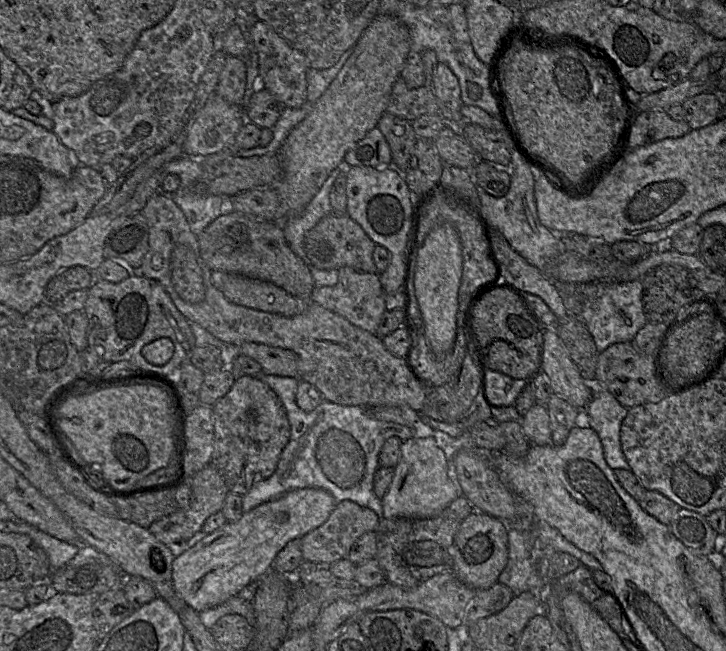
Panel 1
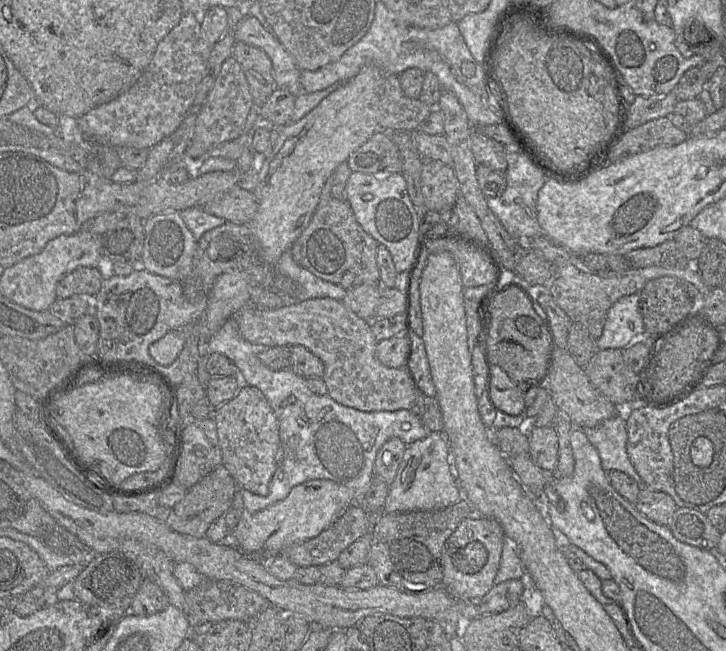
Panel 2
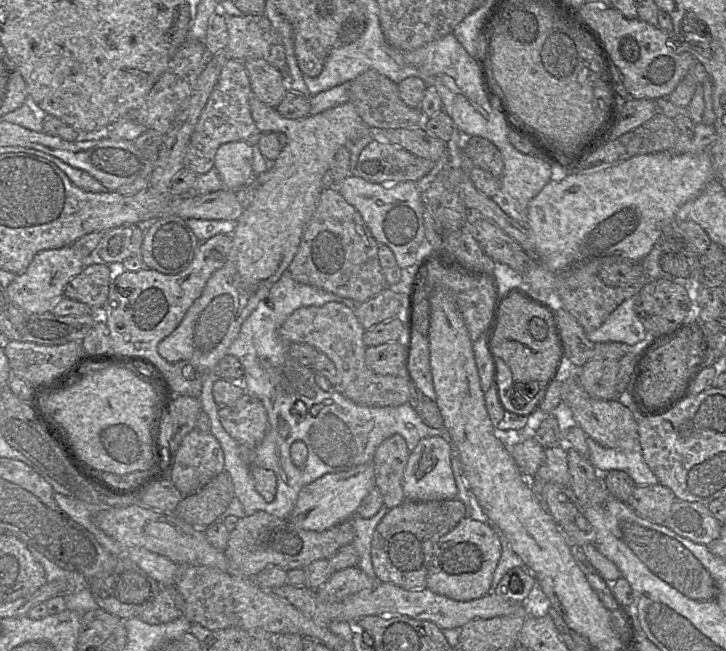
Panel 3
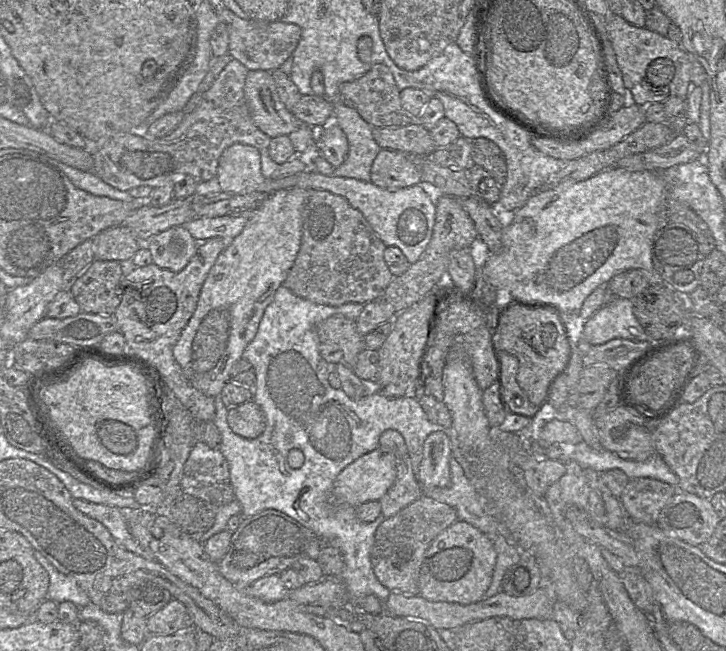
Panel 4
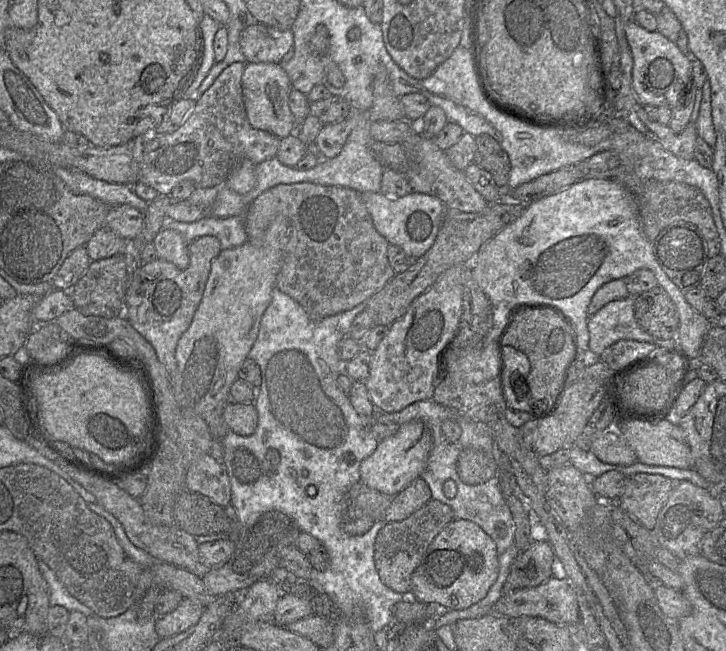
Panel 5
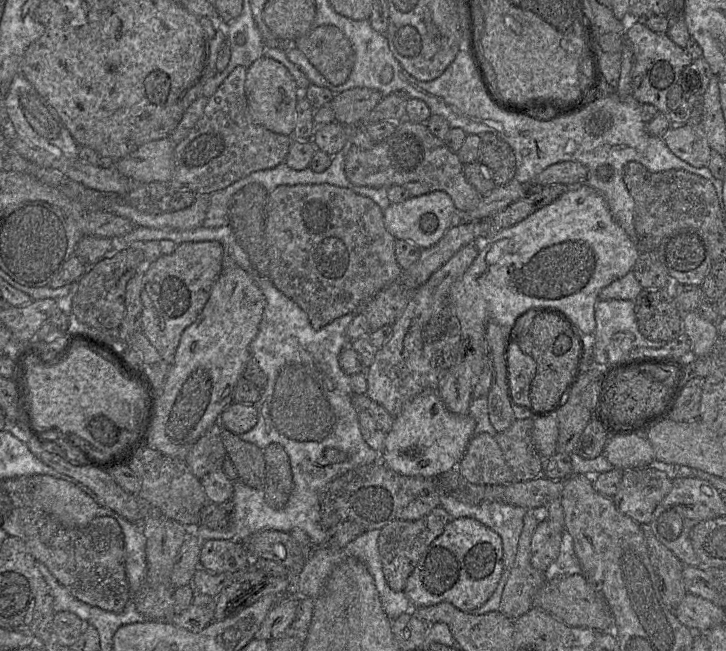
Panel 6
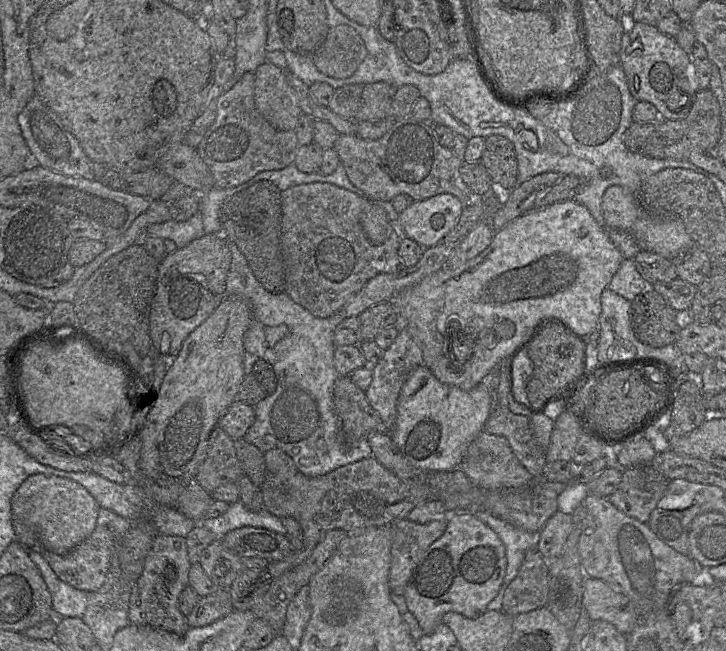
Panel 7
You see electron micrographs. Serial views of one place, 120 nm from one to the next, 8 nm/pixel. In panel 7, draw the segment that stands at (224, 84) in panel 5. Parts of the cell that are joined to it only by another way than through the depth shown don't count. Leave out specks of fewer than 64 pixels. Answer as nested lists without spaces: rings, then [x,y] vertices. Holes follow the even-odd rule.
[[[246,72],[228,91],[217,98],[217,115],[196,147],[214,177],[214,187],[238,186],[262,171],[291,165],[299,143],[294,130],[275,129],[257,110],[254,100],[255,74]]]

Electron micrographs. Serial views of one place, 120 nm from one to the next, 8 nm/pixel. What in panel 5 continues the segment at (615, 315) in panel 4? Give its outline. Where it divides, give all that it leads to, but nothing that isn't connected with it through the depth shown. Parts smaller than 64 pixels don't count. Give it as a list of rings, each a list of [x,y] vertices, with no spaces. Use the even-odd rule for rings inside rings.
[[[634,296],[610,301],[589,316],[587,321],[589,331],[588,346],[593,358],[599,358],[601,353],[619,340],[637,340],[654,343],[654,337],[644,331],[634,317]]]

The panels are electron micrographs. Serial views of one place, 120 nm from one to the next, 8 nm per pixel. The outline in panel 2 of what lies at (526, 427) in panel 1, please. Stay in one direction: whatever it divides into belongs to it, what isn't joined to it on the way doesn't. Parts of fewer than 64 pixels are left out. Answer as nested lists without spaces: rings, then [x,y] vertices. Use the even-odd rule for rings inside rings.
[[[554,426],[534,427],[528,436],[528,442],[534,464],[554,472],[558,463],[558,437]]]

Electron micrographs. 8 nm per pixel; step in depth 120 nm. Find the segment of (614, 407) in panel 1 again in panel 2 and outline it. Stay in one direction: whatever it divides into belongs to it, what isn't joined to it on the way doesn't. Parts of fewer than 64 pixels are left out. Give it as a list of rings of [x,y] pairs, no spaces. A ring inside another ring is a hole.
[[[617,413],[595,427],[582,428],[588,441],[596,449],[605,471],[618,470],[639,485],[642,480],[634,469],[627,453],[626,414]]]

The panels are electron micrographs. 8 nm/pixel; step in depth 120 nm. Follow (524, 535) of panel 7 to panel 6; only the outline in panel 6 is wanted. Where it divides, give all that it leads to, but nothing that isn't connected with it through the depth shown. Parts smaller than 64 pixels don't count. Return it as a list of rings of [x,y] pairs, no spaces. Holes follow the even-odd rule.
[[[441,492],[440,504],[452,519],[473,518],[496,532],[502,540],[504,569],[511,570],[523,528],[525,508],[496,501],[466,504],[446,492]]]

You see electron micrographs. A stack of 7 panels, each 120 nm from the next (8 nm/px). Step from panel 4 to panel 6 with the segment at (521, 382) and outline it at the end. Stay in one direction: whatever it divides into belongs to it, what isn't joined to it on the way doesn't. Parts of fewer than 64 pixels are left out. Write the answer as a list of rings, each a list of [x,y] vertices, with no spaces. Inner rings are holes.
[[[534,309],[536,312],[527,330],[514,338],[520,349],[536,362],[536,373],[530,384],[533,409],[551,408],[577,374],[580,363],[578,336],[568,322],[552,309]]]

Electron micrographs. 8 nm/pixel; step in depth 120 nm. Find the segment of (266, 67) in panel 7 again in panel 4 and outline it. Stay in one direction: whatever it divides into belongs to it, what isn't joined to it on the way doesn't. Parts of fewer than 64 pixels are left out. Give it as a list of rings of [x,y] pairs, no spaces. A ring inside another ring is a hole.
[[[249,70],[245,81],[244,94],[252,121],[270,138],[285,135],[288,136],[299,129],[299,127],[303,124],[285,107],[284,103],[281,101],[275,81],[272,77],[272,72]]]

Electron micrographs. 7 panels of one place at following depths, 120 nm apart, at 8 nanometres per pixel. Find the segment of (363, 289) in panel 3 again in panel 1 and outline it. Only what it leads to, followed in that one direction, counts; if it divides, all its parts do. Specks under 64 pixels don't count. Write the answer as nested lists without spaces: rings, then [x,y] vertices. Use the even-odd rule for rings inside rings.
[[[330,213],[307,232],[304,250],[311,264],[321,270],[349,267],[360,273],[376,273],[373,251],[376,244],[369,238],[359,224],[347,214],[337,216]]]

